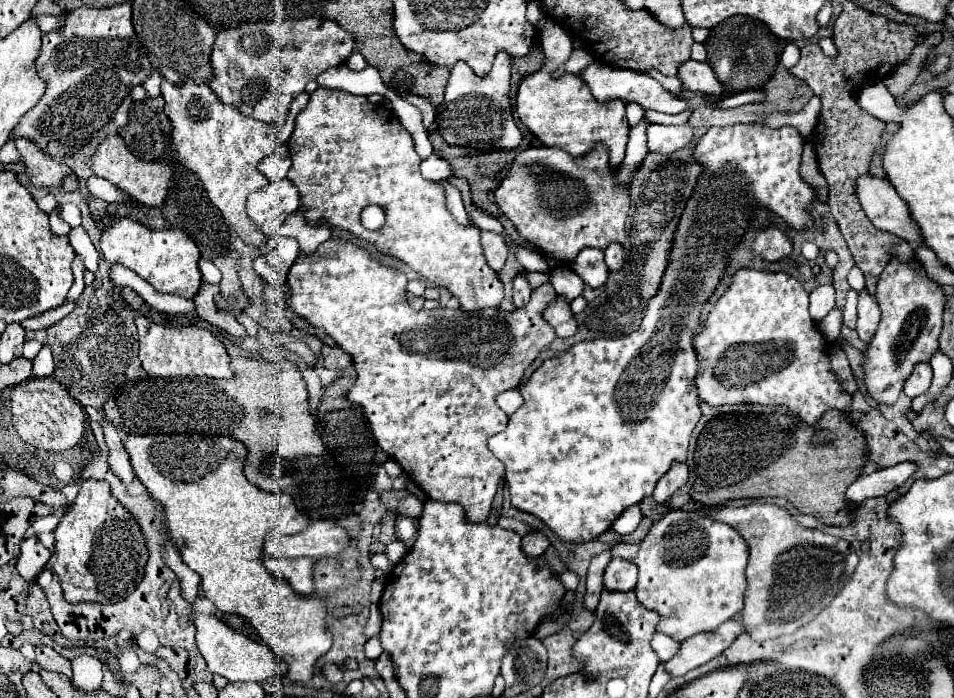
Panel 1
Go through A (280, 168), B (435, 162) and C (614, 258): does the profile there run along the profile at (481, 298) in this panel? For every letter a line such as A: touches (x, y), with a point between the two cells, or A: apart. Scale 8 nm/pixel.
A: touches (290, 159)
B: touches (423, 175)
C: apart

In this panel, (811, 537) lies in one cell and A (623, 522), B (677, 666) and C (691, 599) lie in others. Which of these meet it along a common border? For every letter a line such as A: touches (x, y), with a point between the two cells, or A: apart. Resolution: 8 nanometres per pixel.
A: apart
B: touches (741, 624)
C: touches (747, 552)

